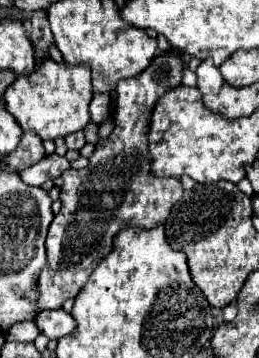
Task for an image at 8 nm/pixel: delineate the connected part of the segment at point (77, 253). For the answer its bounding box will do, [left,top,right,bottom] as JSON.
[37,48,183,310]

